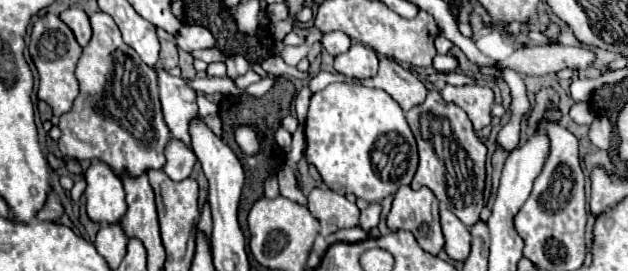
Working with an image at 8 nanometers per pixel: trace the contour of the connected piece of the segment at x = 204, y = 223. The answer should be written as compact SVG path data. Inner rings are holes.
M208 205L202 209L202 217L200 217L198 229L204 233L204 239L206 239L206 241L208 241L208 245L210 245L210 233L212 233L212 215L210 215Z

